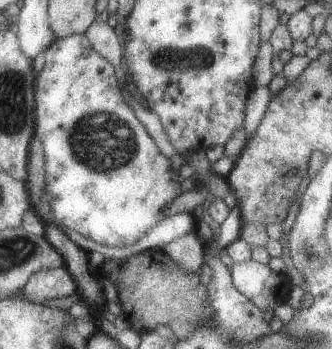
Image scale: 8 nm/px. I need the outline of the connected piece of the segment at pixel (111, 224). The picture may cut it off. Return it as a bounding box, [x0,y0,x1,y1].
[34,34,183,247]

